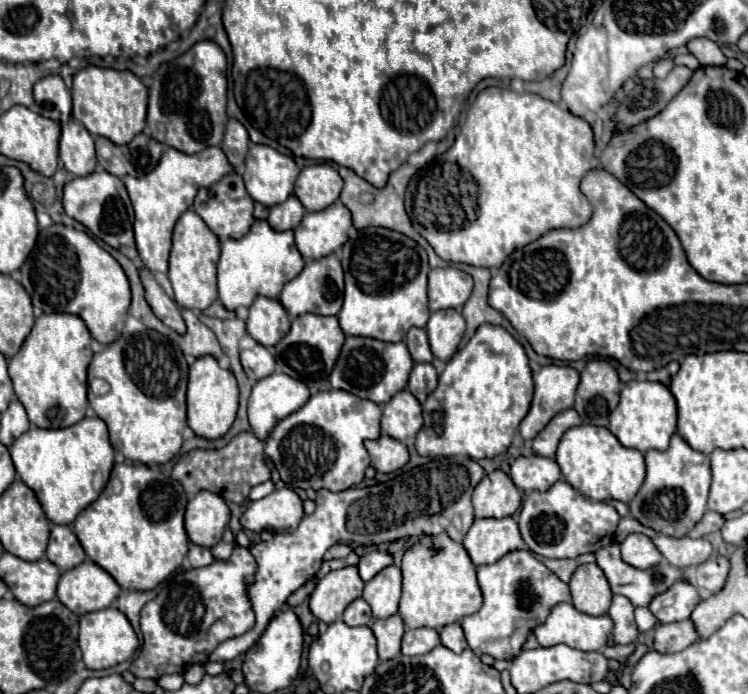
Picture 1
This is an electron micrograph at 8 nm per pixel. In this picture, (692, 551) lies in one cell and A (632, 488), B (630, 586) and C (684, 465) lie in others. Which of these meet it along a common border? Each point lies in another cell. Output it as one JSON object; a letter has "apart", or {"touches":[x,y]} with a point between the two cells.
{"A":"apart","B":{"touches":[672,564]},"C":{"touches":[672,536]}}

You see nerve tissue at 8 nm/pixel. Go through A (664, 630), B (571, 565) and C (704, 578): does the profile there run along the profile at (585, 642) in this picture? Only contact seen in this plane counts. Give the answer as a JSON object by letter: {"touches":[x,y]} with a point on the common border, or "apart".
{"A":"apart","B":"apart","C":"apart"}

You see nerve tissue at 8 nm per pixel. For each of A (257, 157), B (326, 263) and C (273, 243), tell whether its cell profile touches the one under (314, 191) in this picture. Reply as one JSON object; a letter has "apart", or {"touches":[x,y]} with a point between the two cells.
{"A":{"touches":[295,180]},"B":"apart","C":"apart"}

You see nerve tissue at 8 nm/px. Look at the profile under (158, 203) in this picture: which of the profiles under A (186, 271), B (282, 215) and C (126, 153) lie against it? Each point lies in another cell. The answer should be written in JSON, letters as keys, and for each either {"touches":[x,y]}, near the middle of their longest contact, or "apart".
{"A":{"touches":[172,238]},"B":"apart","C":{"touches":[148,172]}}

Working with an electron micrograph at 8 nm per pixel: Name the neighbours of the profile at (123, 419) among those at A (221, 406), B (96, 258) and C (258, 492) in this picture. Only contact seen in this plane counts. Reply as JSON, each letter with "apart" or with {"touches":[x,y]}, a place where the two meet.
{"A":{"touches":[186,390]},"B":{"touches":[114,340]},"C":"apart"}

